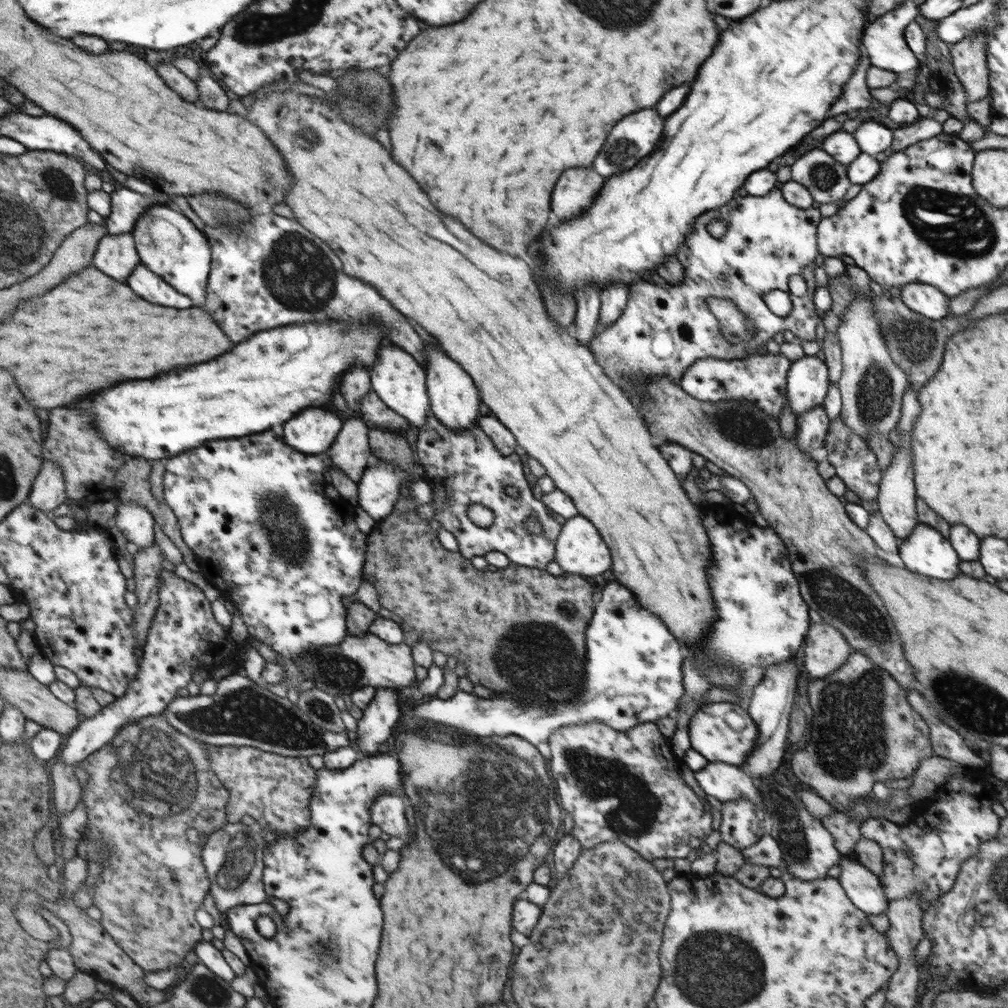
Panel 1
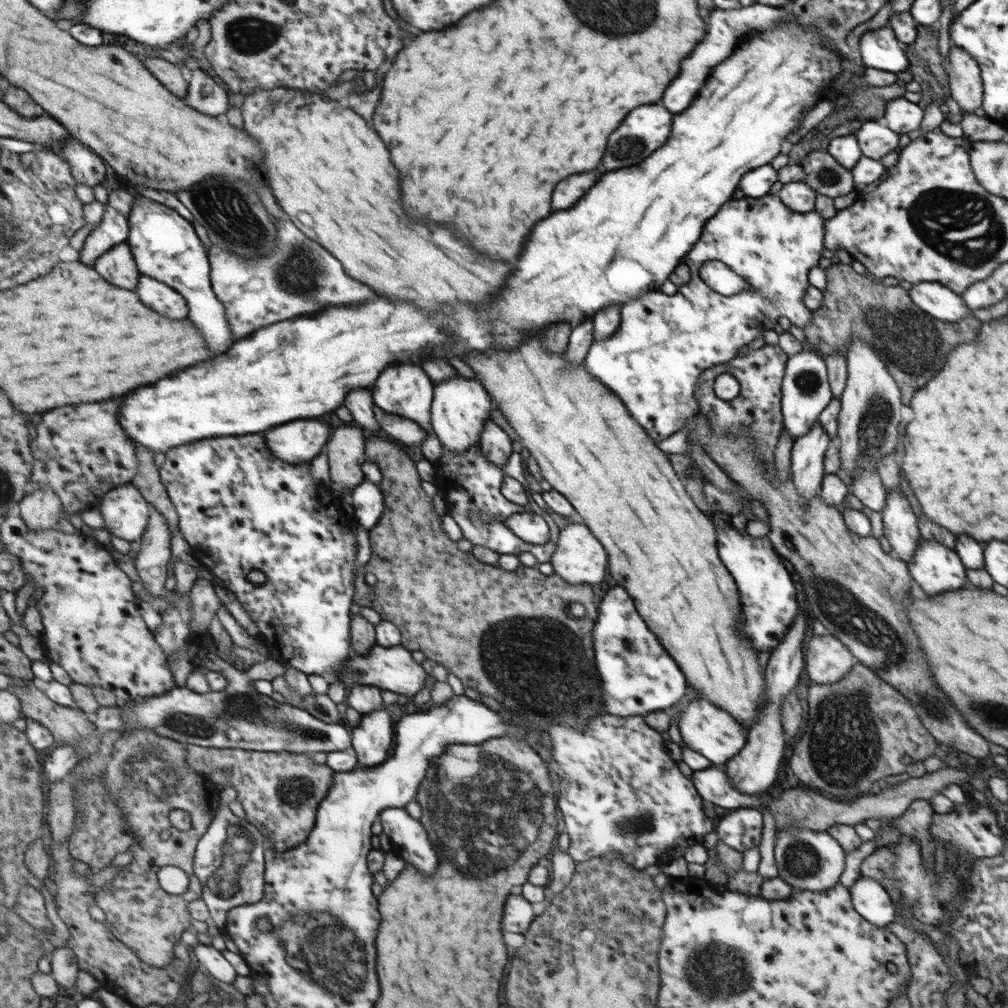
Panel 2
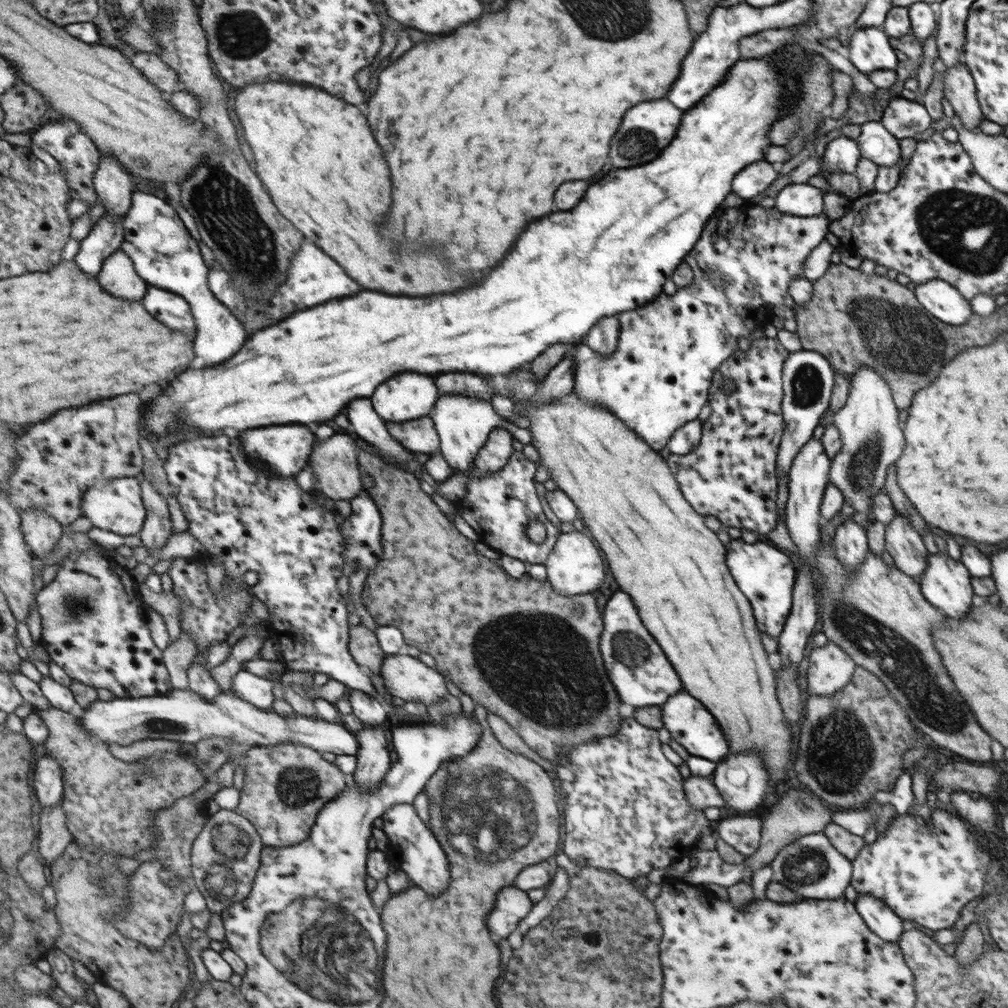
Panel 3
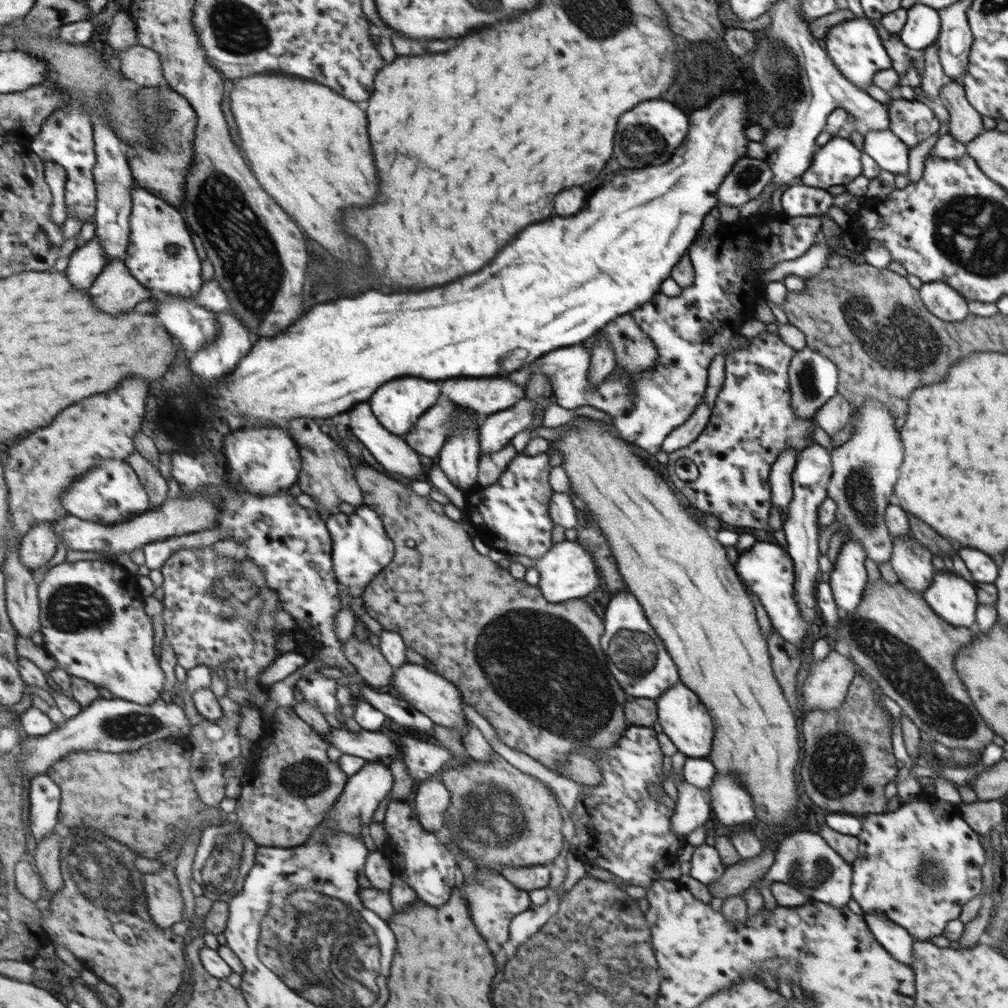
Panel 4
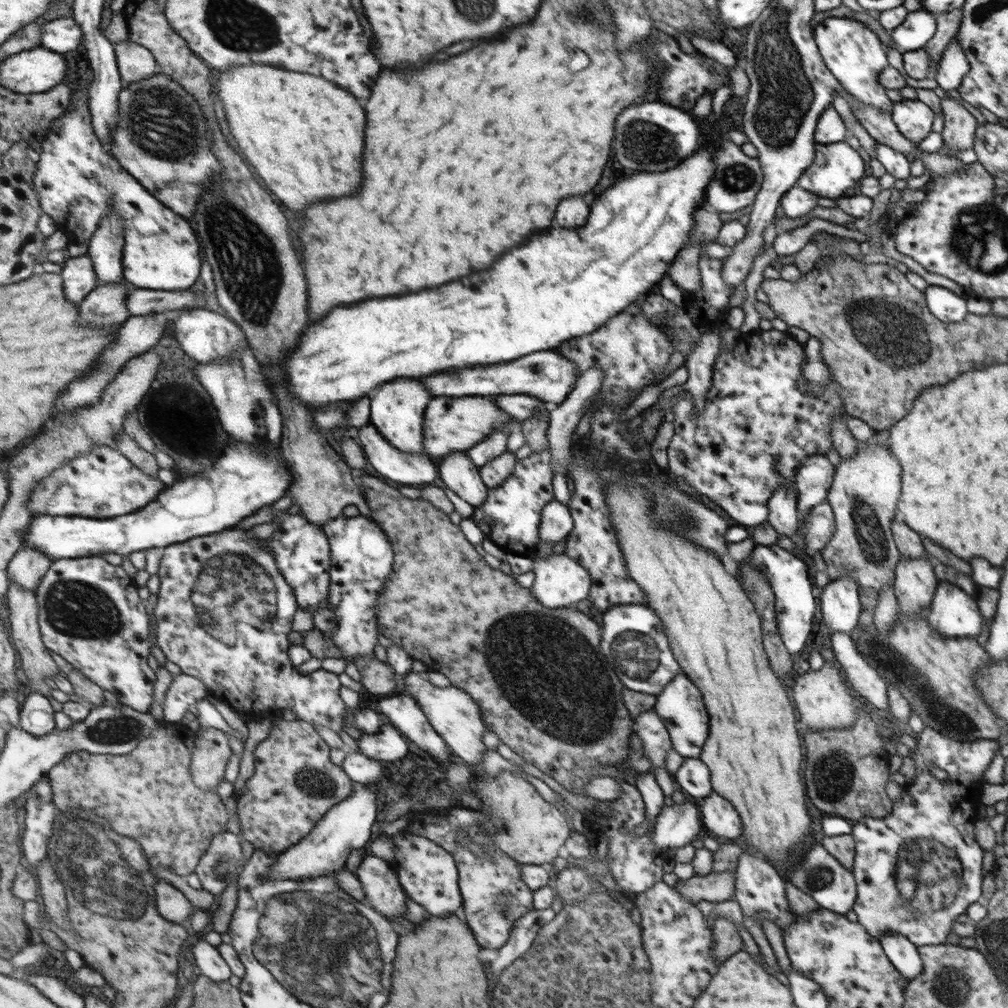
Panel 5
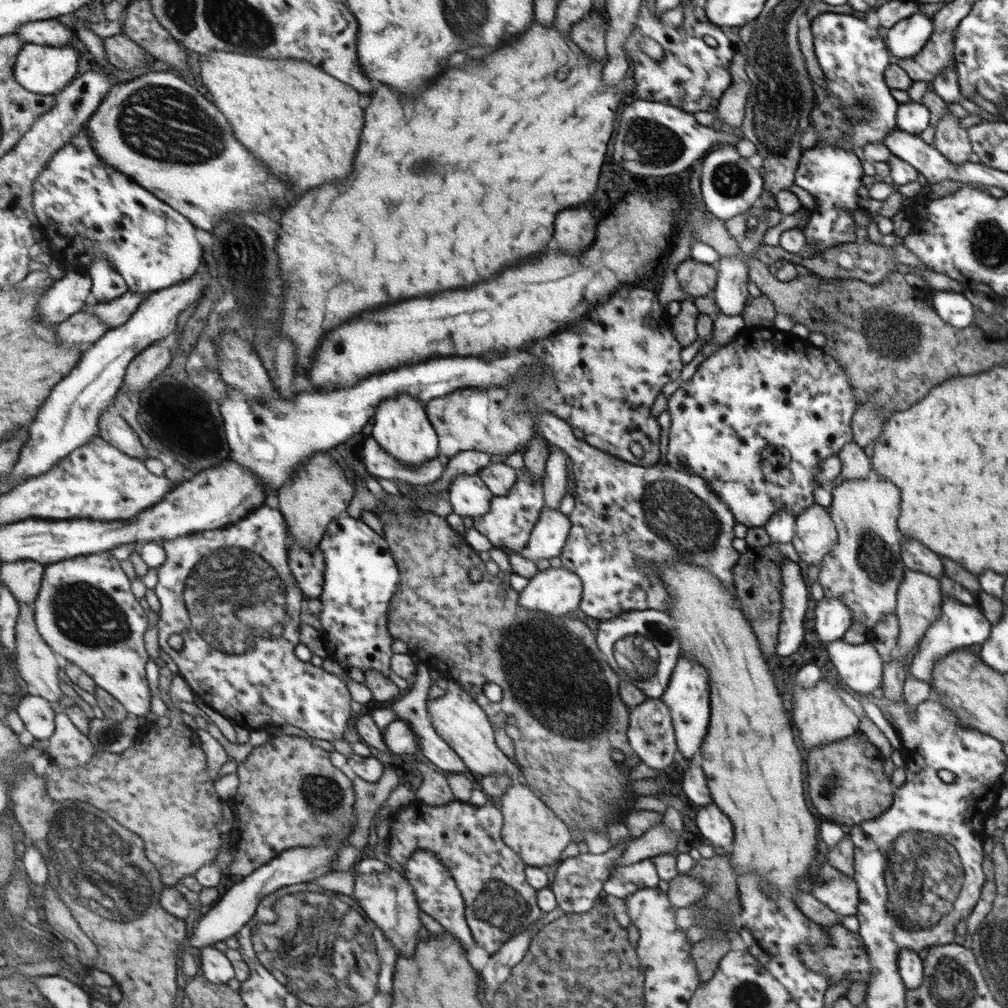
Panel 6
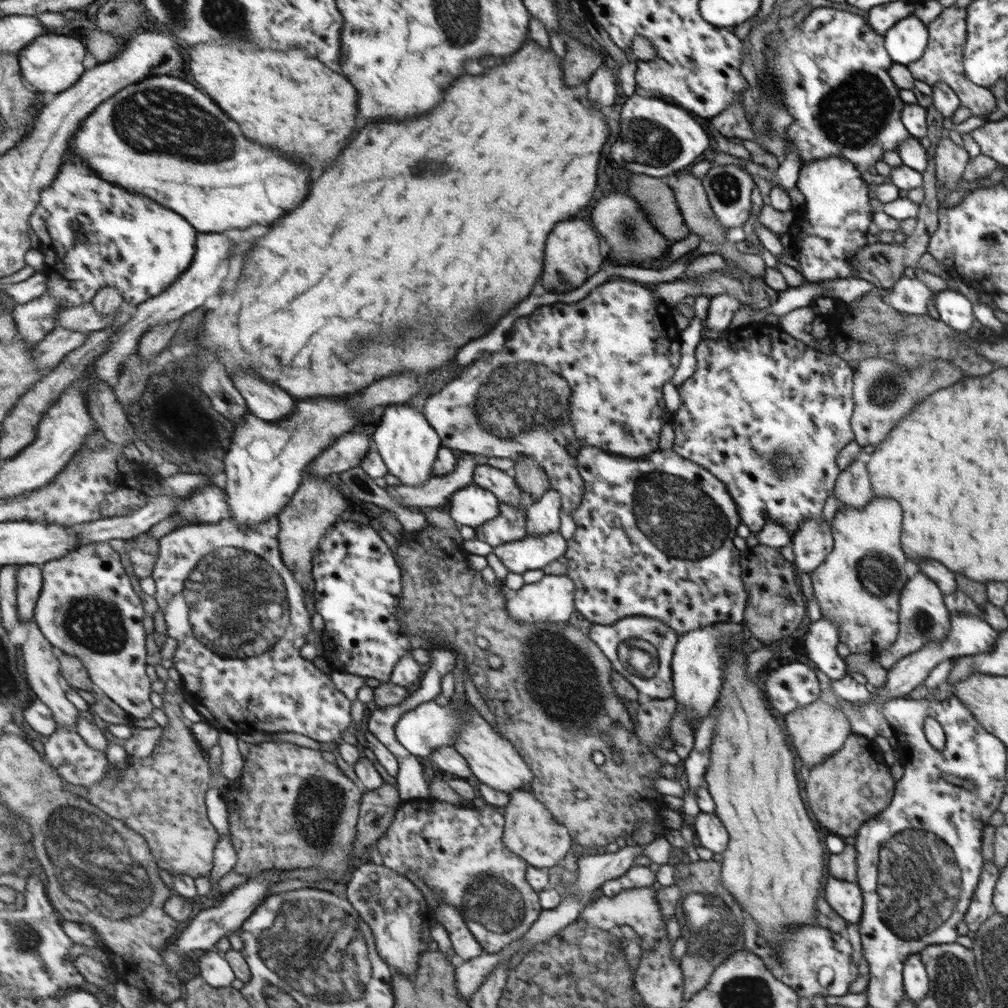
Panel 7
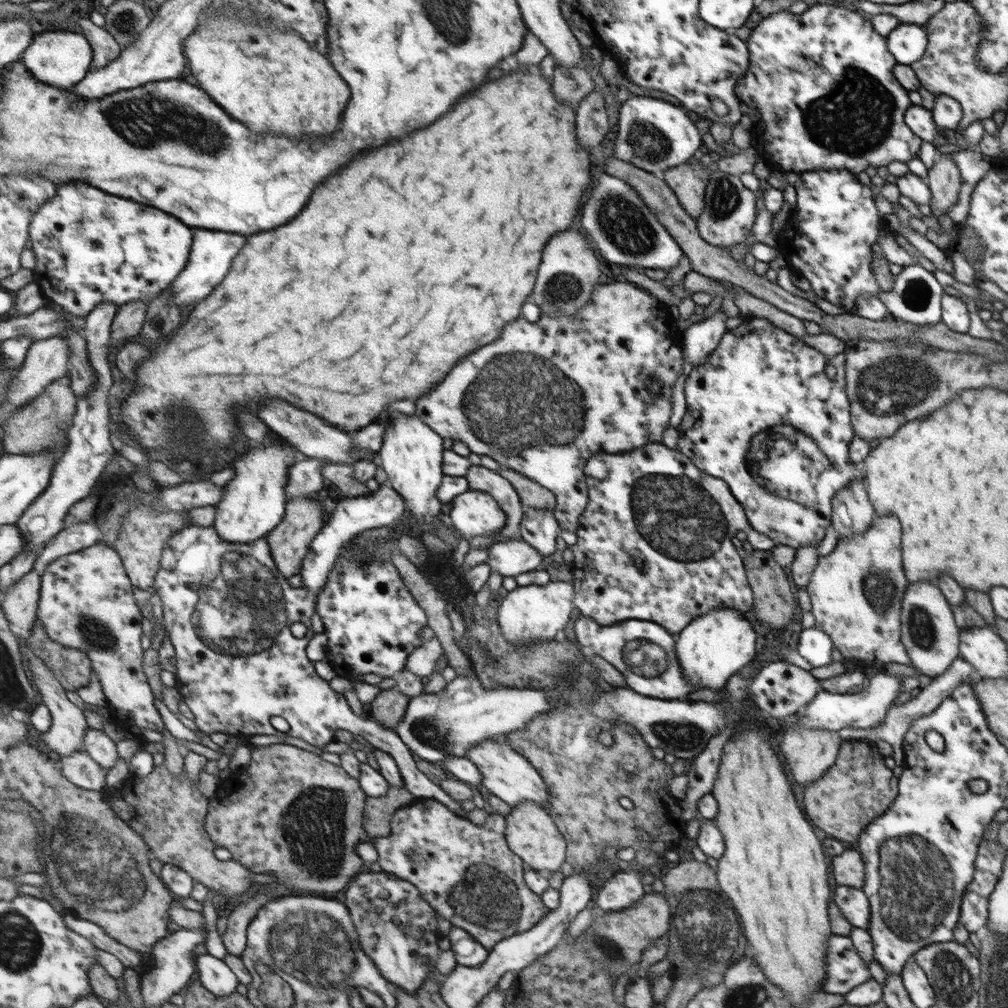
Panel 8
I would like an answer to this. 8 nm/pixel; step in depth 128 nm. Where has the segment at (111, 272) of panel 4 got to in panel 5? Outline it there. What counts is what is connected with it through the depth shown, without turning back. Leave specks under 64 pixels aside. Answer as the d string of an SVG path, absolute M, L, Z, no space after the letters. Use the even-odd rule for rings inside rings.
M127 279L117 283L100 284L82 304L82 322L94 326L110 326L110 322L126 322L133 315L128 306L132 288L131 282Z

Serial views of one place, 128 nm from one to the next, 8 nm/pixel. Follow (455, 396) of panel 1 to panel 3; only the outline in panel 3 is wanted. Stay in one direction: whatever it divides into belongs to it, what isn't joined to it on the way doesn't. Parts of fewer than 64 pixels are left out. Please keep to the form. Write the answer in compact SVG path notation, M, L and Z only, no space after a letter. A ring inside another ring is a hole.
M442 393L431 412L432 420L435 421L439 433L440 448L446 462L454 472L466 472L472 466L480 450L487 444L495 428L508 428L513 436L522 444L532 442L531 432L527 428L520 428L512 422L505 420L496 414L490 401L480 400L476 397L469 397L460 393Z

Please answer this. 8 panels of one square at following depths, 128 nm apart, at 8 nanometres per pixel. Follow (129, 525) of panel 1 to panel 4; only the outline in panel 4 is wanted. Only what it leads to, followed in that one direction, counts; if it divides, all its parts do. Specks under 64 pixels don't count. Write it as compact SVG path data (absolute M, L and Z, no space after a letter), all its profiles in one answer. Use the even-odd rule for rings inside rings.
M105 460L100 466L91 468L65 492L63 501L70 515L108 526L122 524L152 510L146 481L126 460Z

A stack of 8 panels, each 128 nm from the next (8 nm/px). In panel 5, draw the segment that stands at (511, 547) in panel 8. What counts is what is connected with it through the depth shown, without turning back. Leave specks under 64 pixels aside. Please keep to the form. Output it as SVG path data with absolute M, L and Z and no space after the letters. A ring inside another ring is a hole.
M552 500L543 508L542 525L539 527L540 540L557 544L559 540L567 537L573 528L574 521L569 505Z

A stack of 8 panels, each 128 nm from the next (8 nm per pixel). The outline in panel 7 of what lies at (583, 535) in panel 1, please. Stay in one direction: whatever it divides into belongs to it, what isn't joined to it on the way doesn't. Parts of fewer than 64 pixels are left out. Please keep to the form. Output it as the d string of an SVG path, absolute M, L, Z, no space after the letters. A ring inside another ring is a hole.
M567 574L544 575L538 582L525 584L520 590L507 592L507 612L520 624L558 624L566 622L574 612L575 581Z

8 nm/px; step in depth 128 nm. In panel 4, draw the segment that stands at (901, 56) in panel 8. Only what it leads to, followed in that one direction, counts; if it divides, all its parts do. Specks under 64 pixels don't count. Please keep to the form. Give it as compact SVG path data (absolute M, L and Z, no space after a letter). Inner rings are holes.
M918 2L907 9L907 23L899 35L909 49L924 51L939 37L940 27L938 11Z

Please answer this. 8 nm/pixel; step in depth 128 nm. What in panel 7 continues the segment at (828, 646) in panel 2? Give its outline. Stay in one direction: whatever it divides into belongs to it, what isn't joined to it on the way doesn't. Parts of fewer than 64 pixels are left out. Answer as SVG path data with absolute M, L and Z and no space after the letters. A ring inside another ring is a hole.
M820 698L789 712L785 720L788 720L788 736L792 736L792 748L796 750L796 756L800 756L802 766L806 764L808 768L838 754L843 749L842 744L845 744L844 740L849 737L850 730L854 730L851 721L836 705L823 703Z

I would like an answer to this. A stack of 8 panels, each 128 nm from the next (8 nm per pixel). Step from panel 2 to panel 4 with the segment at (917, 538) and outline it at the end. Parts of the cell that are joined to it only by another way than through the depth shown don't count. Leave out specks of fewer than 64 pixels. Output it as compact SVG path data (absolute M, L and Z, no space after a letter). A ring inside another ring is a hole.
M914 536L892 539L894 550L890 562L899 581L912 591L923 594L935 580L933 554Z

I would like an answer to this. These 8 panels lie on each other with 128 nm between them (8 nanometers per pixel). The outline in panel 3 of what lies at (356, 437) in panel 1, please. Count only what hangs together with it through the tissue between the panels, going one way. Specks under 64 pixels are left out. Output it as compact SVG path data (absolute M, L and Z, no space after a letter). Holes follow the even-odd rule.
M344 431L334 438L330 438L330 440L318 442L308 466L314 471L318 480L314 484L316 486L314 490L324 493L334 501L356 498L362 490L360 472L358 472L358 459L356 458L356 444L354 444L351 432Z

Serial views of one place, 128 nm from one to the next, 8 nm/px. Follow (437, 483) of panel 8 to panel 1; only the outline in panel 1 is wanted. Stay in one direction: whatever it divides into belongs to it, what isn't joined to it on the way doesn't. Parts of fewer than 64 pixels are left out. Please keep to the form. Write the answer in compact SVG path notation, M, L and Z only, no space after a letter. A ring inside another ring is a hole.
M388 346L384 348L384 352L380 352L380 360L376 362L376 368L370 368L369 377L372 382L371 387L380 400L419 429L427 426L431 399L430 395L426 394L428 391L426 368L422 368L418 362L408 352L396 346Z

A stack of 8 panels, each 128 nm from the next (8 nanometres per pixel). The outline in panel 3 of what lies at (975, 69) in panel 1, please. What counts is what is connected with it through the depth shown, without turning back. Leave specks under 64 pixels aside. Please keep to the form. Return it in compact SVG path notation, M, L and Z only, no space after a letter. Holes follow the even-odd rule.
M960 62L945 71L943 88L943 95L953 106L955 114L960 116L963 128L977 132L978 123L985 116L977 99L974 77L966 64Z

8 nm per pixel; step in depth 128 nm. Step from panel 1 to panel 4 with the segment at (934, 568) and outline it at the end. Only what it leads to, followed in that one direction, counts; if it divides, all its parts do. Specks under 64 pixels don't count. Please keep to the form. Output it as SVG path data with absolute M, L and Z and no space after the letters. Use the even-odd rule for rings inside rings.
M936 571L935 580L923 592L924 600L950 625L970 626L976 622L976 593L964 577L950 571Z

